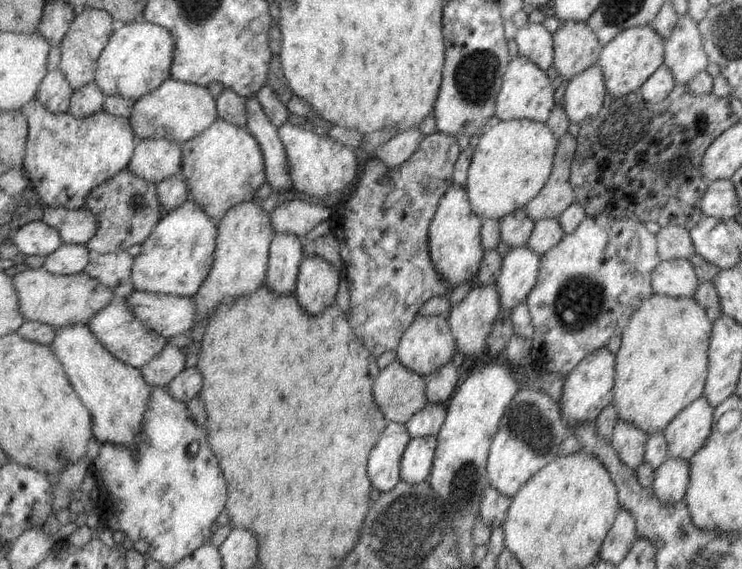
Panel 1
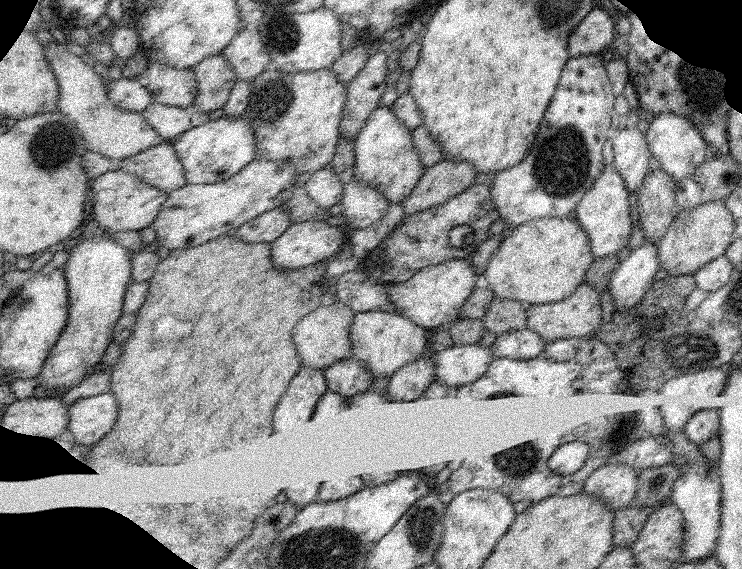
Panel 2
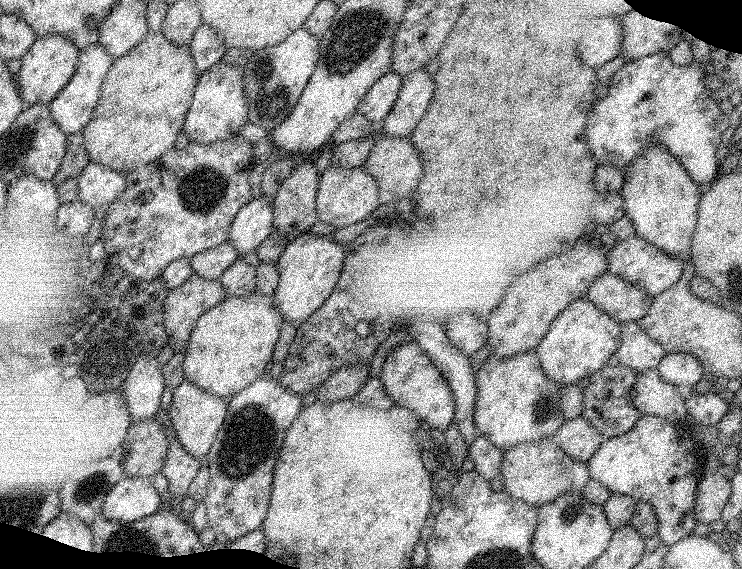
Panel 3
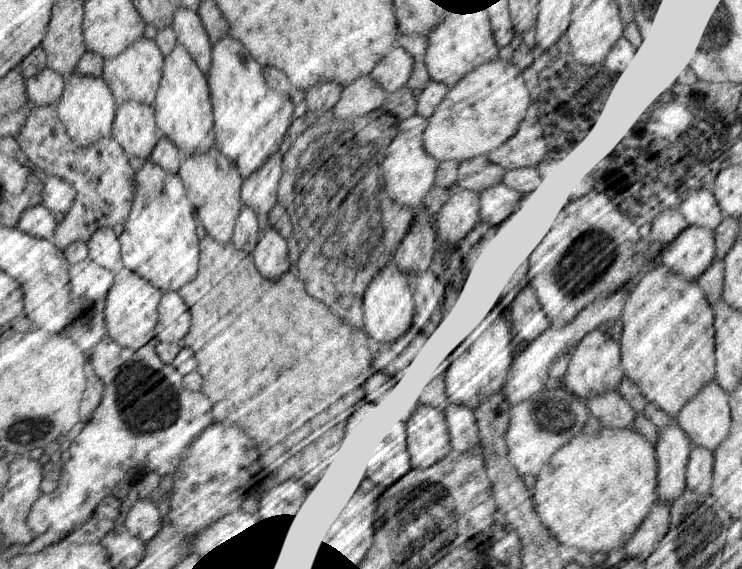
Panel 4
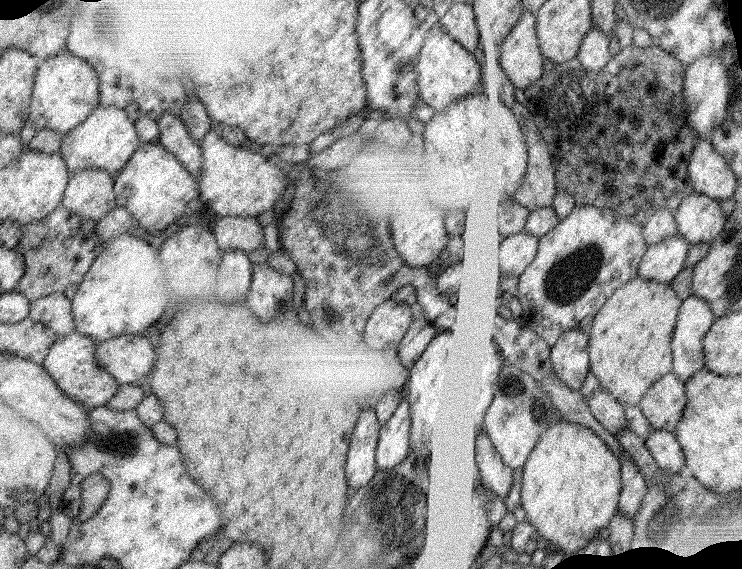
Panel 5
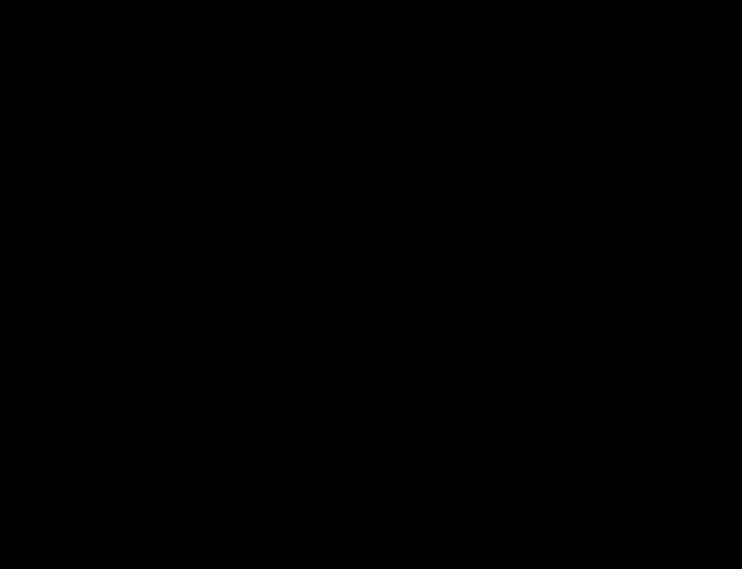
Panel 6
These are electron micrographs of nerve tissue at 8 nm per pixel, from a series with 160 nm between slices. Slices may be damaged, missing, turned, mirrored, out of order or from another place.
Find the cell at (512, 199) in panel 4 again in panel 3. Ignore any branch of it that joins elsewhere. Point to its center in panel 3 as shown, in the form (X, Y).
(254, 220)

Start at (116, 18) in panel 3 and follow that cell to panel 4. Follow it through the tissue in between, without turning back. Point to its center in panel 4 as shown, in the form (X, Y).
(705, 422)

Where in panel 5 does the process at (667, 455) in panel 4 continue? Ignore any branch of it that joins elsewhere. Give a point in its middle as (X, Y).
(634, 488)

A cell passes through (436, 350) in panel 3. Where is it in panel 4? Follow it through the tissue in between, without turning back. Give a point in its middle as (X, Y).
(189, 31)

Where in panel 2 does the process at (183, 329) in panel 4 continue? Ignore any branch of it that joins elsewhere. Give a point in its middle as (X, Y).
(159, 166)

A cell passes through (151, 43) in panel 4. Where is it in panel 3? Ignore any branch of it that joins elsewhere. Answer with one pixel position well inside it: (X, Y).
(535, 473)

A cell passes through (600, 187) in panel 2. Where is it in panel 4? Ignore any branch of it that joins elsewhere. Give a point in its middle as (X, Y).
(464, 42)

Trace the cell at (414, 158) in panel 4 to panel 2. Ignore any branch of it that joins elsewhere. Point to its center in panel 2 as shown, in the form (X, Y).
(433, 296)

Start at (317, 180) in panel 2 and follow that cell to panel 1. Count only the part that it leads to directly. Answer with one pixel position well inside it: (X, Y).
(296, 218)

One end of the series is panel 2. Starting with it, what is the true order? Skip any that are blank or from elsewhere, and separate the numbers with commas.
2, 3, 1, 5, 4

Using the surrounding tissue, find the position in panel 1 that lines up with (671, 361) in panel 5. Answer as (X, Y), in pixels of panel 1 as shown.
(703, 372)

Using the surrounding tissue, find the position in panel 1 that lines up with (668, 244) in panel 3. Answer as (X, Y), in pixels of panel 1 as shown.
(105, 370)

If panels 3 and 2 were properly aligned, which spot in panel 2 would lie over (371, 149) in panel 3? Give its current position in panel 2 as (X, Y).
(347, 361)

